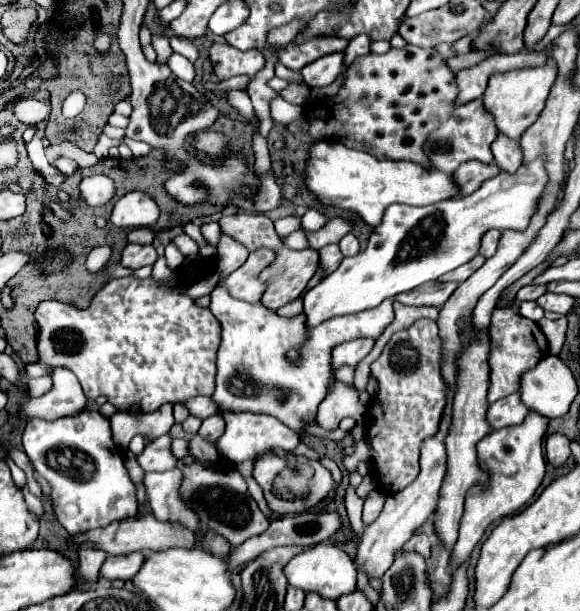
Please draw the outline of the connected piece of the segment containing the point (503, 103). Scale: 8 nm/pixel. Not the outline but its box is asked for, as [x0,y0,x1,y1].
[482,59,558,139]

